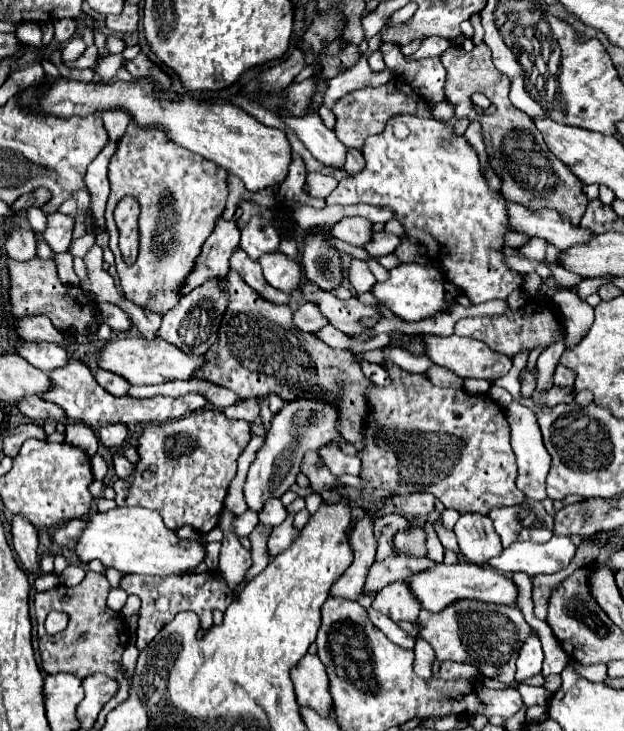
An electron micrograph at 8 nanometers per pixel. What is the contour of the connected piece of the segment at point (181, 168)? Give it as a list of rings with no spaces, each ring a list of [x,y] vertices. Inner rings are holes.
[[[131,122],[111,158],[109,182],[111,194],[105,208],[105,228],[111,238],[109,248],[115,254],[125,298],[145,312],[163,316],[179,302],[187,274],[195,268],[195,258],[205,238],[225,210],[229,196],[227,172],[215,162],[207,162],[203,156],[173,144],[163,132],[143,130]],[[123,196],[133,196],[141,208],[139,256],[133,266],[127,266],[121,258],[119,230],[113,220],[113,210]]]

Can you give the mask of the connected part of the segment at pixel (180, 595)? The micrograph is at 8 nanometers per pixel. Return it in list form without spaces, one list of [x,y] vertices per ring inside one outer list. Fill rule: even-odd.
[[[219,572],[167,576],[167,578],[125,574],[121,578],[121,588],[127,594],[137,594],[141,598],[141,610],[139,610],[139,622],[137,622],[137,642],[135,642],[139,650],[143,650],[159,634],[159,630],[165,624],[169,624],[183,610],[193,610],[195,614],[199,614],[203,630],[207,630],[213,624],[211,612],[213,610],[225,612],[235,596],[233,590],[227,586],[227,582],[223,582],[223,576]]]

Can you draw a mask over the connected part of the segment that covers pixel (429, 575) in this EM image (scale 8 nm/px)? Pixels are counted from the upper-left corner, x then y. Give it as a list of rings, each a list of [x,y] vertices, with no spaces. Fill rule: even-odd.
[[[457,562],[453,566],[437,564],[431,570],[425,570],[409,580],[411,592],[419,598],[421,606],[429,612],[439,612],[447,608],[451,602],[471,598],[481,602],[493,602],[493,604],[505,604],[505,606],[517,606],[519,600],[519,588],[513,584],[511,578],[491,570],[489,566],[477,566],[471,562]]]

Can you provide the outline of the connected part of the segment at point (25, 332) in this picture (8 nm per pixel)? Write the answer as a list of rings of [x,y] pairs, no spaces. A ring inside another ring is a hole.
[[[27,316],[17,320],[17,332],[29,342],[51,342],[51,344],[67,344],[67,338],[51,326],[47,316]]]

